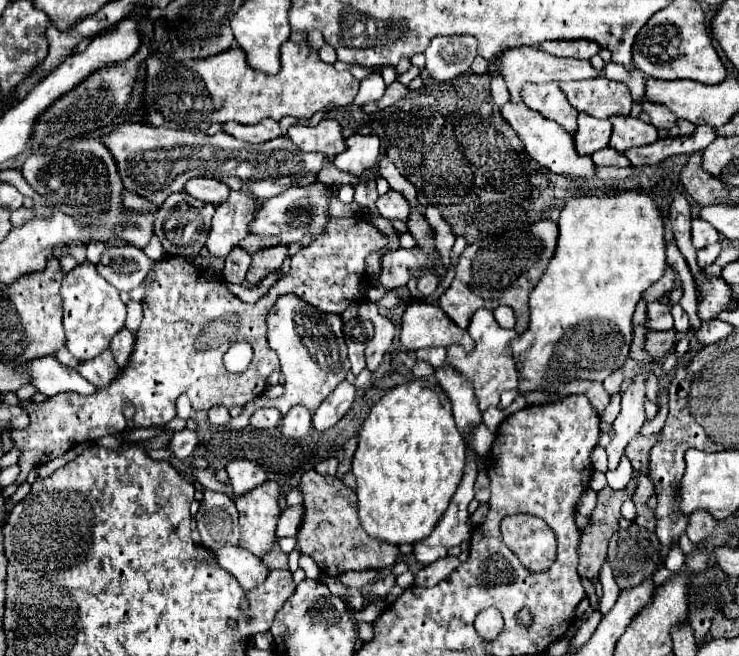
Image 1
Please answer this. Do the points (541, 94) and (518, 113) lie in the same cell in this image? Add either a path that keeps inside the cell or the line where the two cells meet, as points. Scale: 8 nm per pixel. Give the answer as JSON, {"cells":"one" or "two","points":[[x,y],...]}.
{"cells":"two","points":[[521,101],[530,110],[535,110],[544,118],[562,126],[566,132],[573,134]]}

